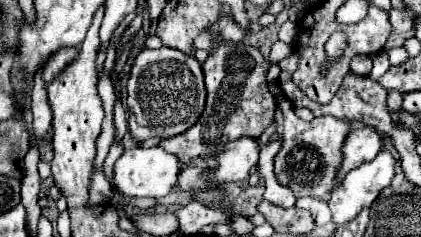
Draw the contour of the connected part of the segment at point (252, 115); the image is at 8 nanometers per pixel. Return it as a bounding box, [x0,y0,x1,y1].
[160,42,276,166]

